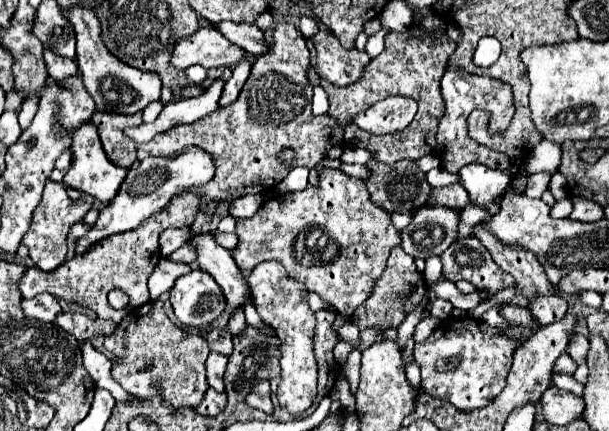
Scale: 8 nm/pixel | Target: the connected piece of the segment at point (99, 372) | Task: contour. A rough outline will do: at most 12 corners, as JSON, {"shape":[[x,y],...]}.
{"shape":[[82,343],[84,367],[96,387],[108,389],[116,401],[134,399],[110,375],[106,355]]}

